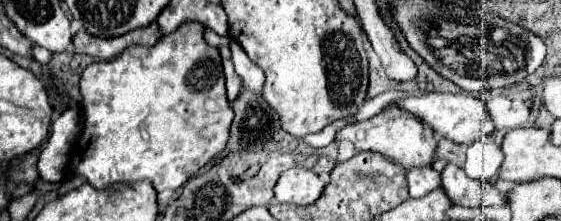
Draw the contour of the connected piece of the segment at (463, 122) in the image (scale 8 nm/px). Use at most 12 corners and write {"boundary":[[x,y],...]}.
{"boundary":[[430,91],[390,103],[454,143],[494,131],[486,103]]}

